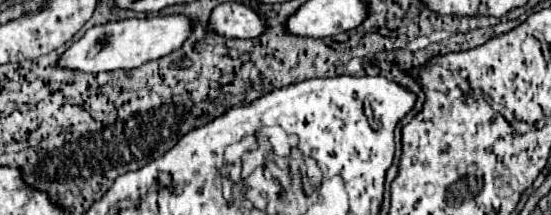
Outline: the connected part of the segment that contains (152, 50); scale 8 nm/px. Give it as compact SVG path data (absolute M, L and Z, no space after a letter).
M155 16L155 18L129 18L121 22L107 22L89 28L83 38L73 42L57 60L59 68L81 70L81 72L109 72L109 70L131 70L149 60L157 60L173 50L181 48L191 34L191 20L187 16Z

